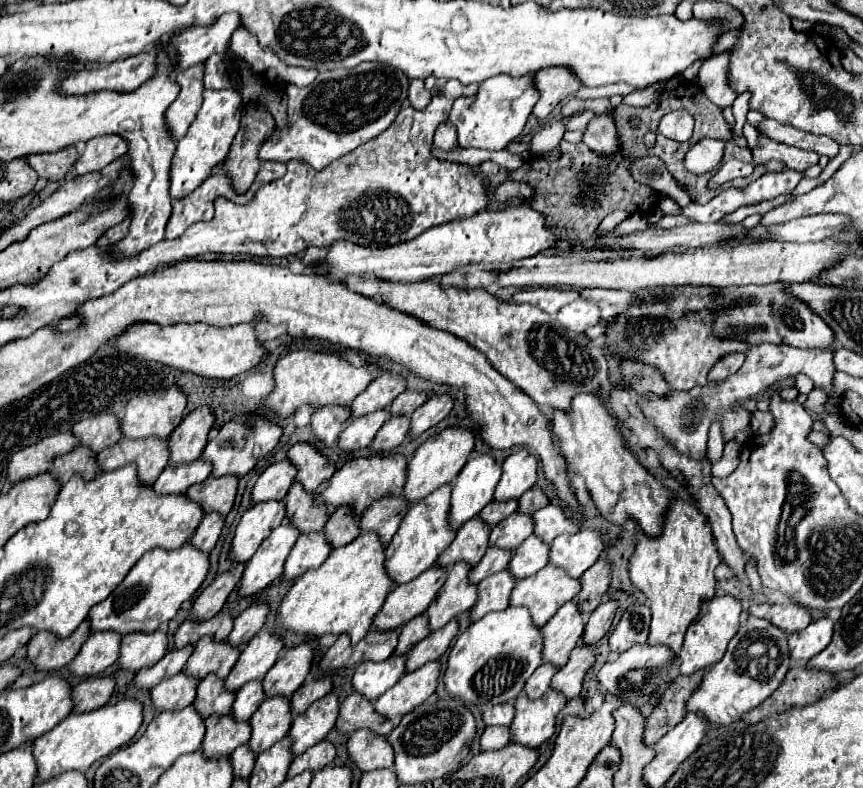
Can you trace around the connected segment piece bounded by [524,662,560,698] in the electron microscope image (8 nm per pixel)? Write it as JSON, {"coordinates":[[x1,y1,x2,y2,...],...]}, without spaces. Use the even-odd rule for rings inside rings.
{"coordinates":[[542,664,540,670,536,670,530,680,526,682,524,686,524,692,530,696,530,698,540,698,548,688,550,688,550,680,552,676,556,674,556,670,560,670,558,666,552,666,552,664]]}

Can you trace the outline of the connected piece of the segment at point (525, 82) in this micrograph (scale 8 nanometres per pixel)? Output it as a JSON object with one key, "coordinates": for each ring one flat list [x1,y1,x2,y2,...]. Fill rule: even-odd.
{"coordinates":[[506,74,488,78,480,84,480,92,470,98,458,98,450,112,450,122,458,128,458,146,460,148,484,148,484,150,502,150,512,140,520,136,524,124,538,102,538,90,532,86,534,74,524,78,512,78]]}

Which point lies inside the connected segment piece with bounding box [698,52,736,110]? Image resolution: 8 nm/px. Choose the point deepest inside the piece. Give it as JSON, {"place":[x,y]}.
{"place":[715,84]}

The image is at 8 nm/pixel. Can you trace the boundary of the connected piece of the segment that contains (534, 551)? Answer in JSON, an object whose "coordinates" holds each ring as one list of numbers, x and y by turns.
{"coordinates":[[530,536,522,546,514,550,514,556,510,560,510,570,516,578,526,578,530,574,536,574,548,564,548,546,546,542,540,542,540,538]]}

